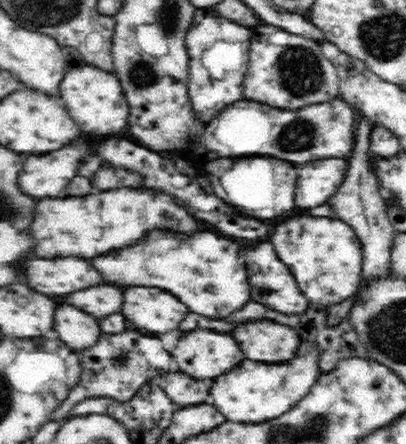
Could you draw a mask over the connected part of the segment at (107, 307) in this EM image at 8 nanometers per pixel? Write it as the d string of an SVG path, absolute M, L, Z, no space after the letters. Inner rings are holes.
M114 286L88 288L84 292L70 294L66 302L74 304L98 318L106 318L110 314L120 314L124 310L124 290L114 288Z

